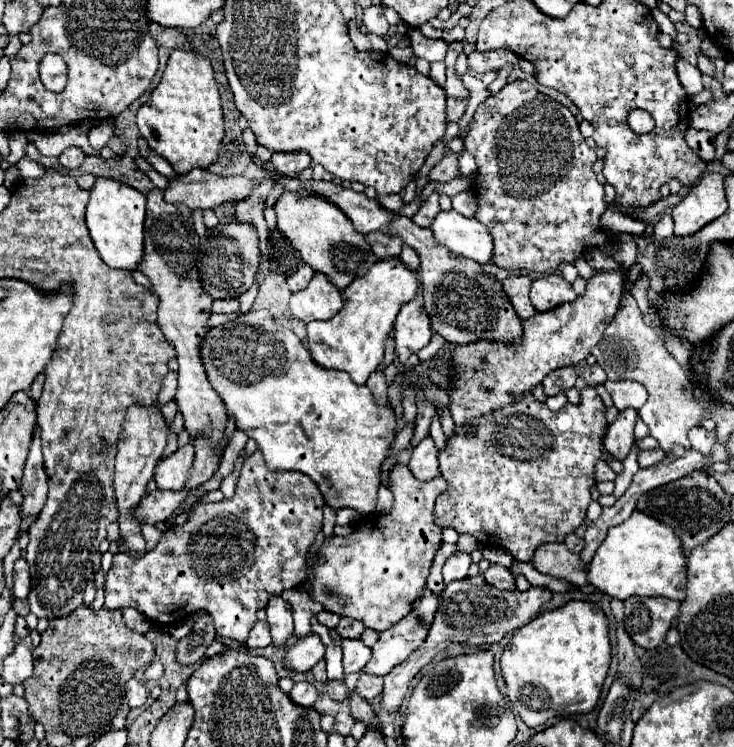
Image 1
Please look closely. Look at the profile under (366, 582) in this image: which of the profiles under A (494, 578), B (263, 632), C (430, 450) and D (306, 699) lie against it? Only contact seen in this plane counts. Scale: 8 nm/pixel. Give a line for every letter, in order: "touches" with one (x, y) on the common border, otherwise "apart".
A: apart
B: apart
C: touches (420, 479)
D: apart

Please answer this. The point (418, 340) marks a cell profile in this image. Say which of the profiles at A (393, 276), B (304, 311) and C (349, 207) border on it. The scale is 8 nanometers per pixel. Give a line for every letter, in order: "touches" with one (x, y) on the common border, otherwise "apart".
A: touches (403, 305)
B: apart
C: touches (425, 309)

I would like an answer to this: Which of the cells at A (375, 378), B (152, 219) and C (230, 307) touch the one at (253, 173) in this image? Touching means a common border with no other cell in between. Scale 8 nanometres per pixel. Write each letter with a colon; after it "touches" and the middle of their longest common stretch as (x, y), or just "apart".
A: apart
B: touches (165, 199)
C: apart

